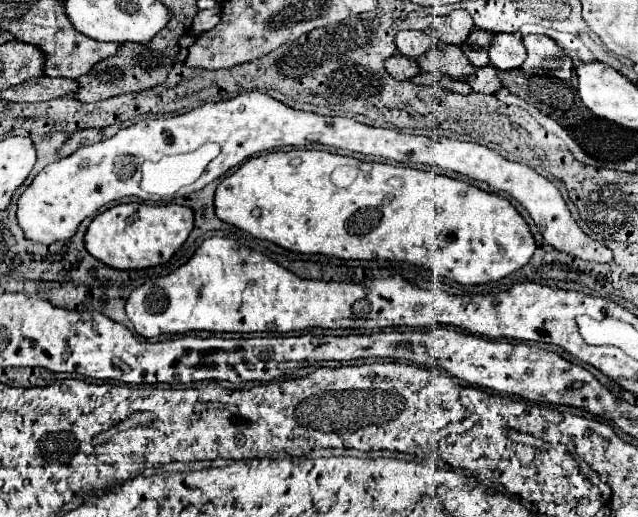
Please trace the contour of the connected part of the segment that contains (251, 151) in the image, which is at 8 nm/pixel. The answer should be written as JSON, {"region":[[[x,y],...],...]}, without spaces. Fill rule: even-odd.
{"region":[[[259,91],[243,93],[235,99],[221,101],[221,103],[205,103],[177,117],[143,119],[141,123],[135,123],[127,129],[119,129],[113,137],[105,141],[99,141],[89,147],[81,147],[73,155],[49,163],[47,167],[43,167],[41,173],[37,173],[33,183],[19,197],[17,221],[25,237],[35,243],[51,245],[57,241],[67,241],[77,233],[77,227],[81,225],[83,219],[93,217],[107,203],[123,197],[151,199],[151,195],[141,191],[139,187],[143,161],[151,161],[151,159],[155,161],[165,155],[183,153],[183,151],[189,153],[209,141],[219,143],[221,153],[207,163],[207,169],[197,179],[197,183],[191,183],[187,187],[187,193],[203,189],[205,185],[225,175],[227,171],[235,169],[243,161],[255,157],[257,153],[273,151],[279,147],[303,147],[311,143],[321,143],[353,153],[383,157],[397,163],[433,165],[433,167],[441,167],[447,173],[459,173],[475,181],[485,181],[493,189],[505,191],[513,199],[517,199],[533,217],[543,239],[557,251],[595,263],[613,261],[611,249],[585,235],[583,229],[575,223],[557,187],[549,179],[537,175],[533,169],[521,163],[507,161],[499,153],[479,143],[455,141],[455,139],[431,141],[425,135],[409,135],[397,129],[361,125],[349,117],[323,117],[319,113],[295,111],[283,105],[281,101]]]}

